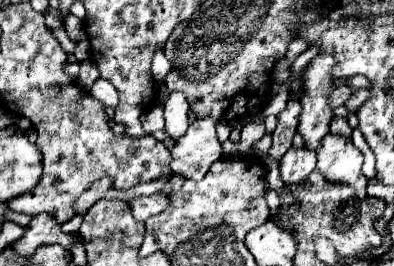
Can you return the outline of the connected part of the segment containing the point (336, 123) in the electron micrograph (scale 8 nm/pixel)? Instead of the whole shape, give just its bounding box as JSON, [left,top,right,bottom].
[330,117,352,137]

